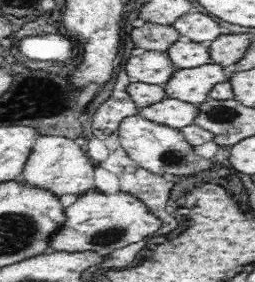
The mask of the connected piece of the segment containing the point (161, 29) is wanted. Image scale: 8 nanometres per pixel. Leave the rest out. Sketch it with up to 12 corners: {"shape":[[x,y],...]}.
{"shape":[[173,26],[129,30],[137,51],[166,52],[182,39]]}

